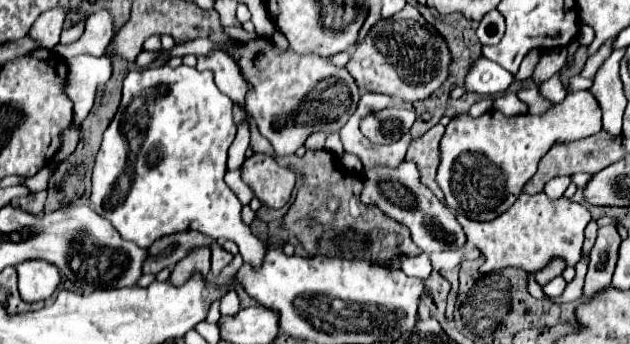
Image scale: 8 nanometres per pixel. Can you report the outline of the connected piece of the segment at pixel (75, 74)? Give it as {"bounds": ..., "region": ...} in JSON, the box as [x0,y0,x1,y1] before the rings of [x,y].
{"bounds":[65,56,111,124],"region":[[[75,56],[65,64],[69,68],[65,94],[73,100],[73,122],[81,124],[93,108],[97,88],[111,76],[111,60],[107,56]]]}

